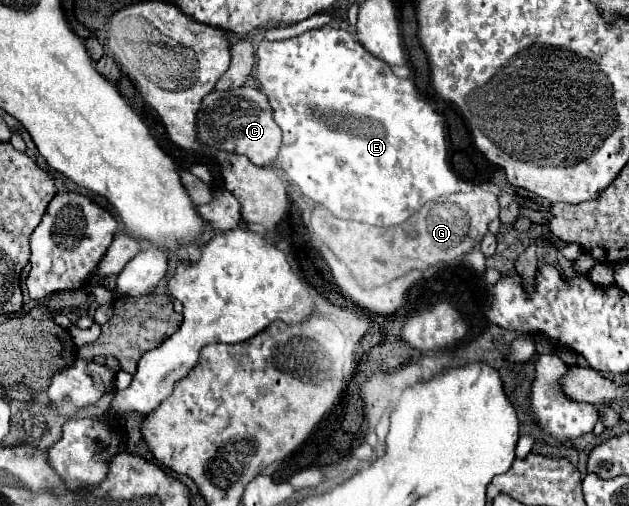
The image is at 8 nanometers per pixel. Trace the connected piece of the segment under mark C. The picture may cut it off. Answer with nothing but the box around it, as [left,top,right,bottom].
[197,86,281,166]

